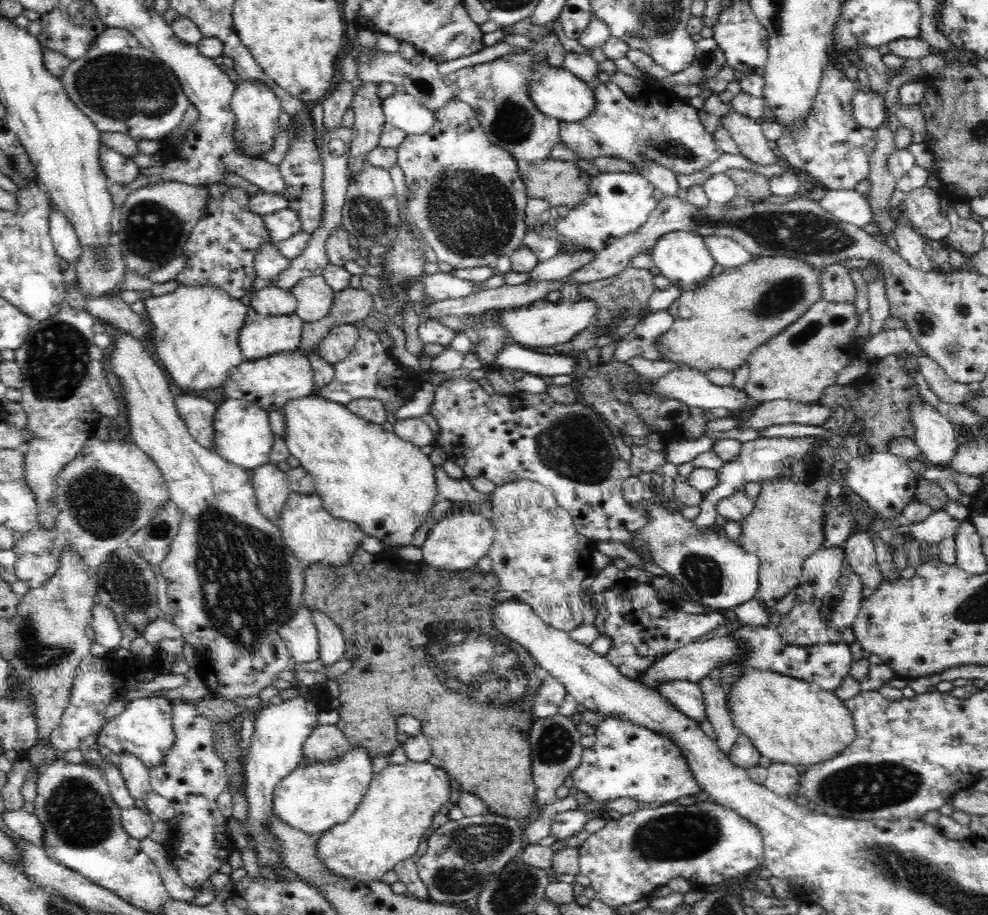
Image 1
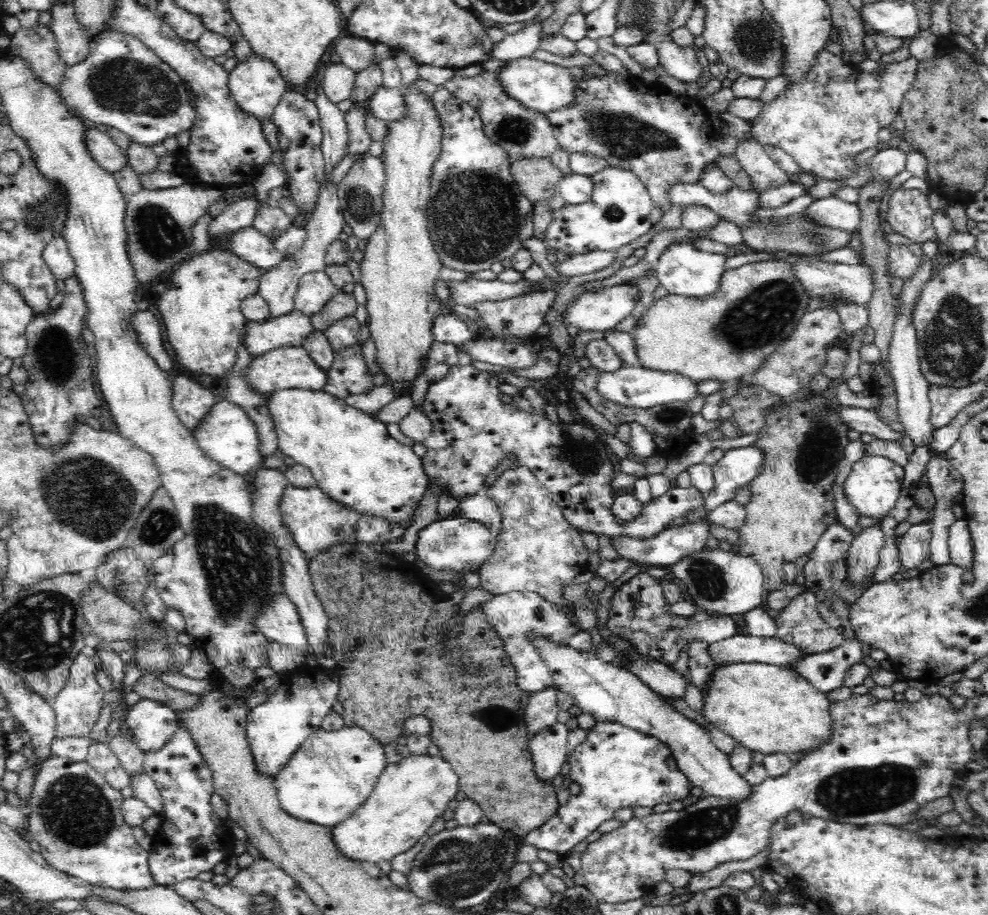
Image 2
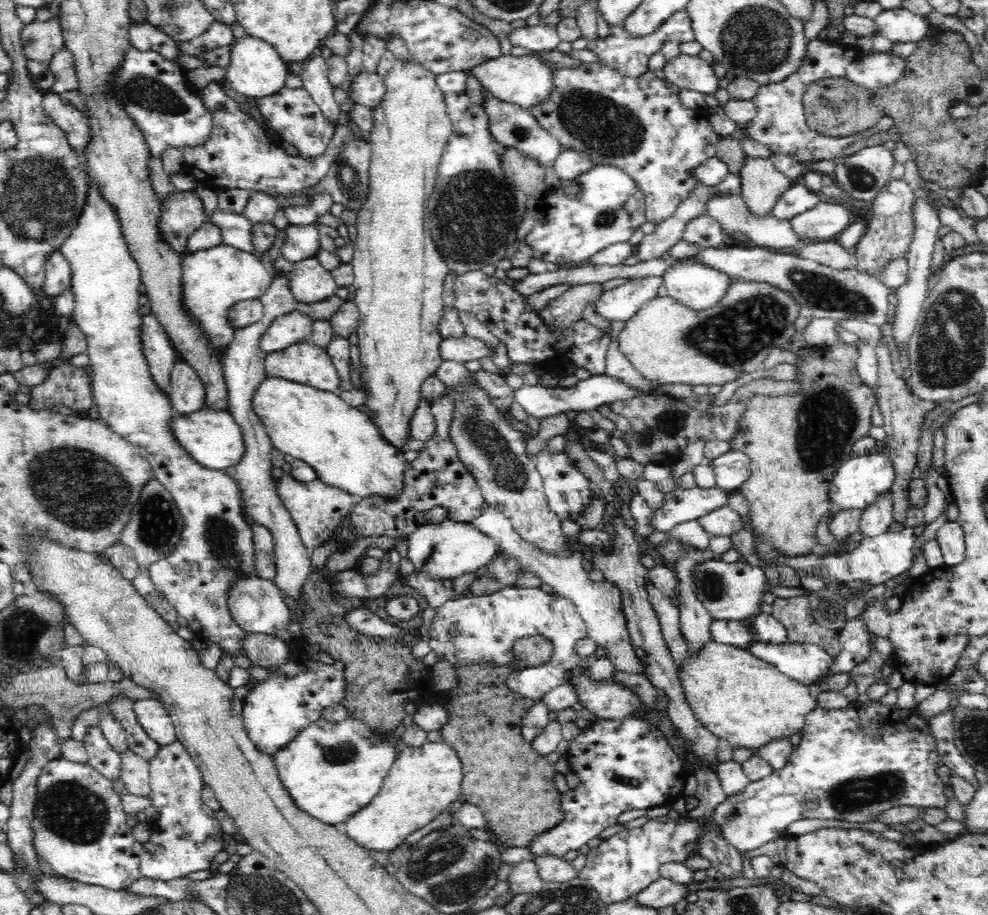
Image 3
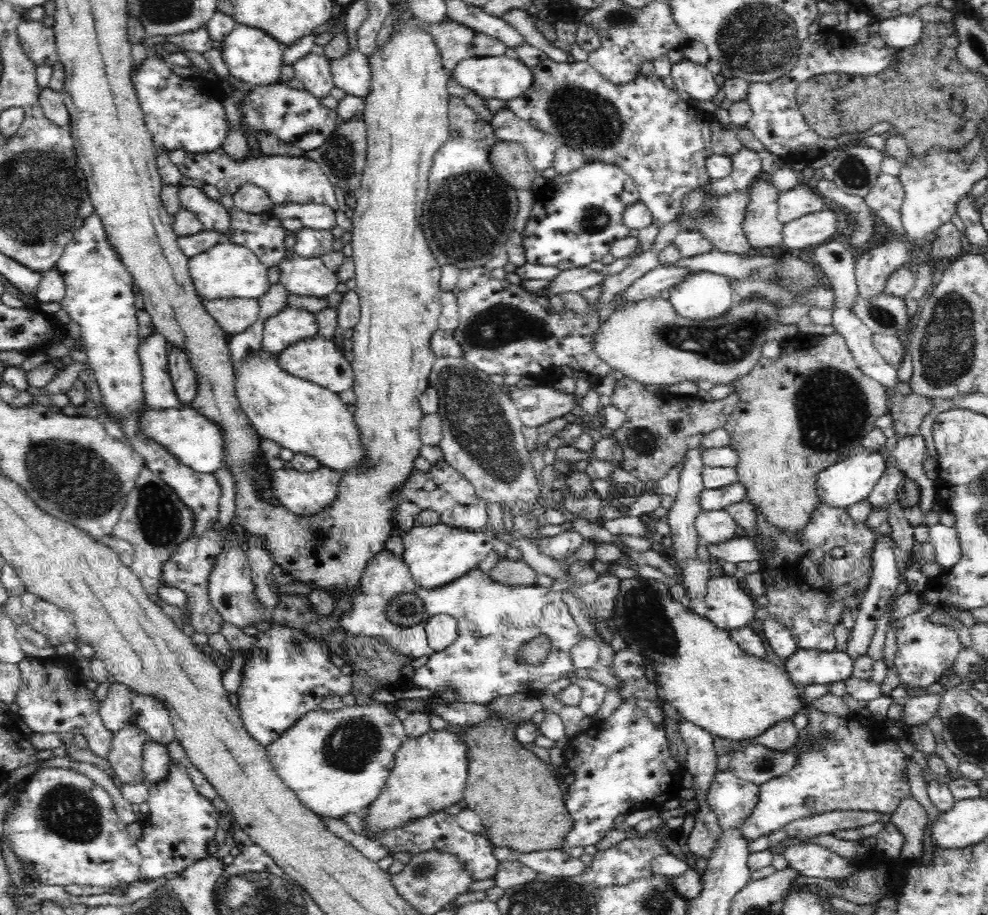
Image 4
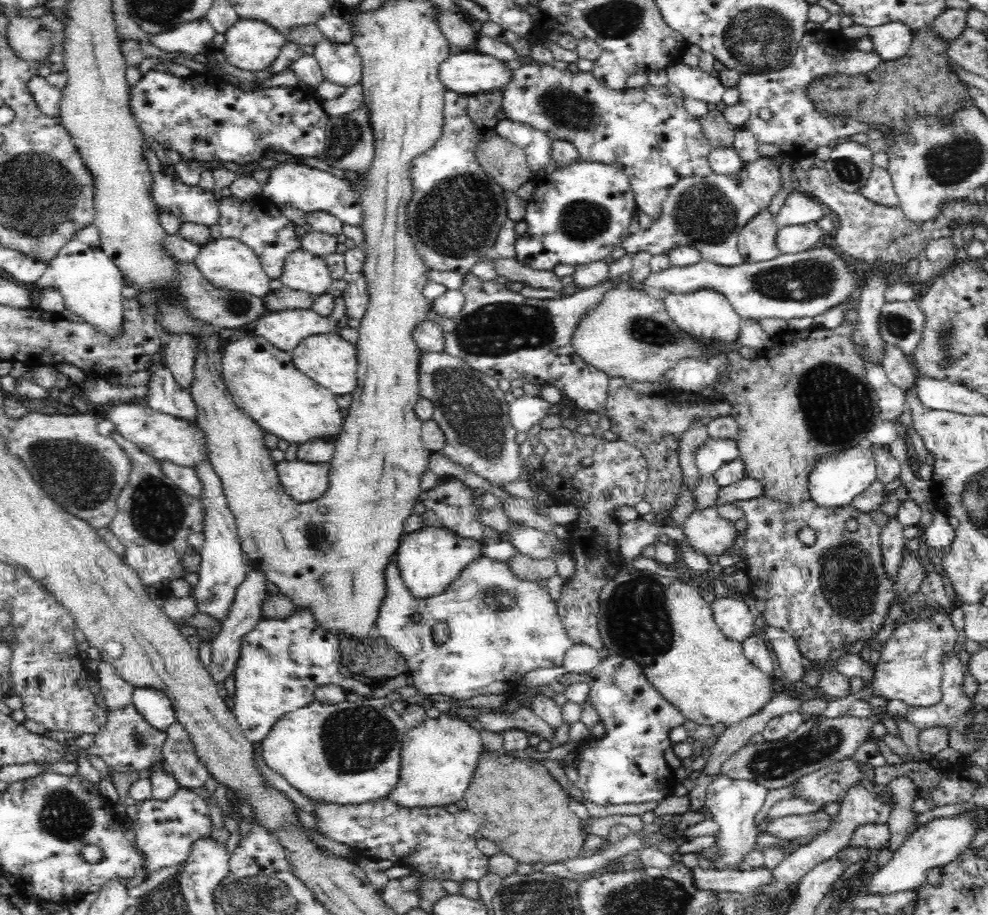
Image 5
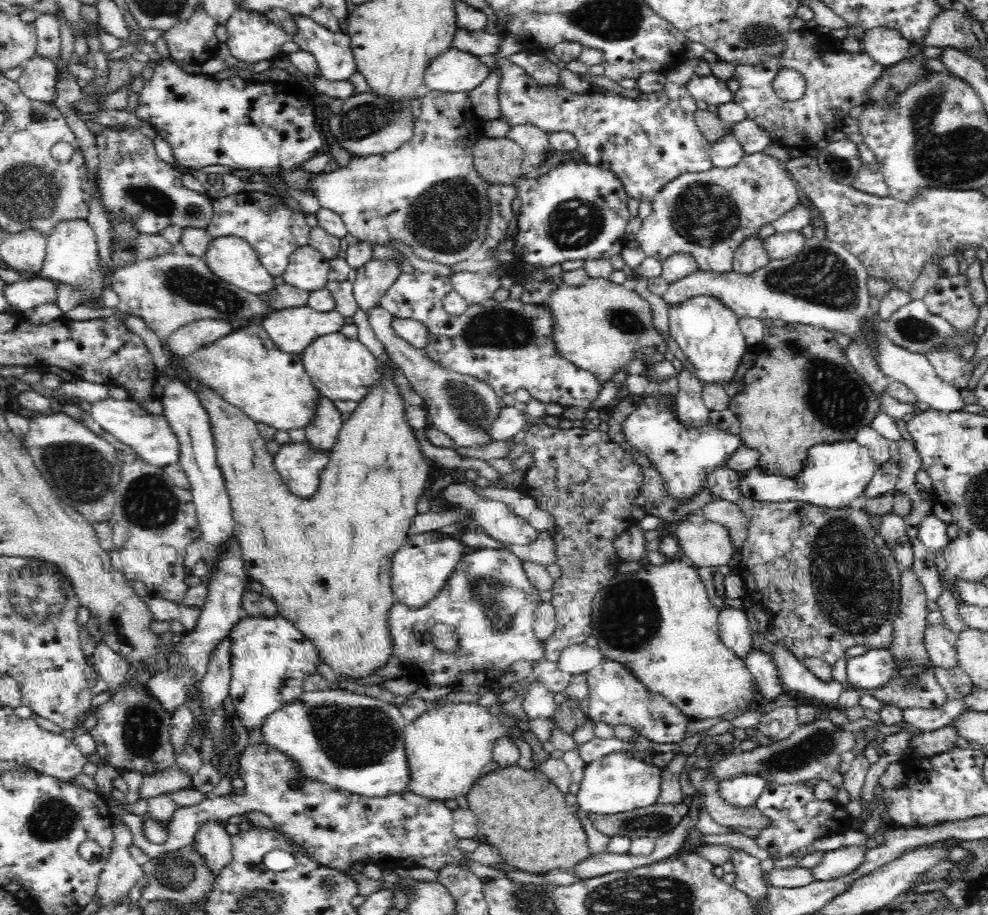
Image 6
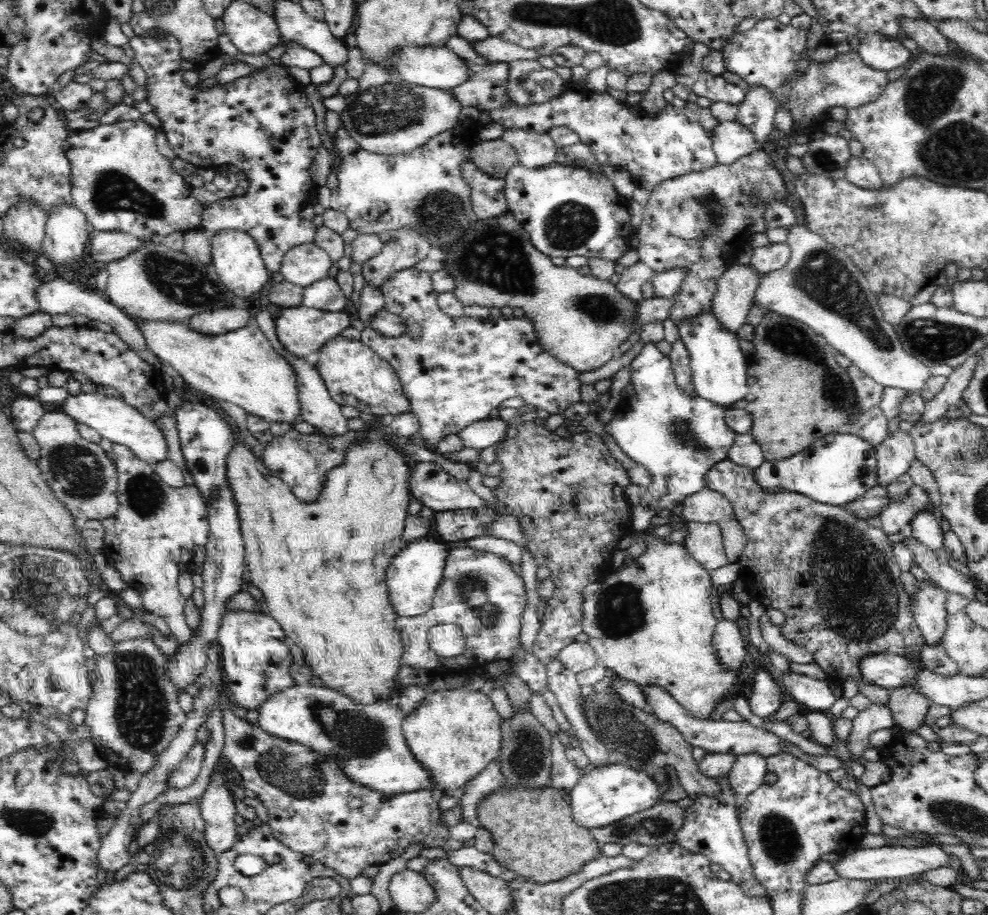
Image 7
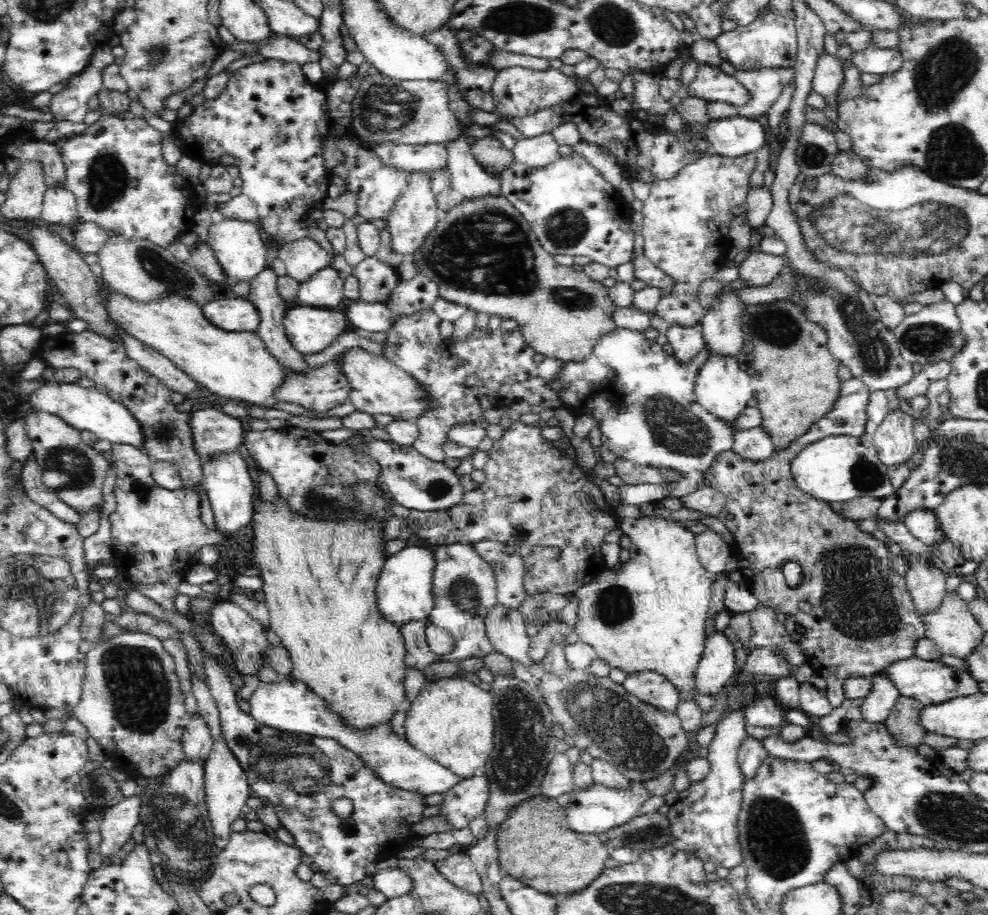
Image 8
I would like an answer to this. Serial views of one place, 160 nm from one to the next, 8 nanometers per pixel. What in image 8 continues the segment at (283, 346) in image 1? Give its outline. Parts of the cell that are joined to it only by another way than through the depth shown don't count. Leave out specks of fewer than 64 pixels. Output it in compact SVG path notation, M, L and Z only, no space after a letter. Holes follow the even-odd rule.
M298 304L286 311L283 323L293 348L302 355L322 352L350 329L344 312Z

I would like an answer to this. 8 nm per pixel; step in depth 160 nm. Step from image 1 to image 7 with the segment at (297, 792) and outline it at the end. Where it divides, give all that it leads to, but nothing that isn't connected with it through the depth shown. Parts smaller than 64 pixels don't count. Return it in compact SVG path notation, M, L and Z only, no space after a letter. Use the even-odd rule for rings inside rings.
M294 684L280 692L268 696L257 708L258 725L270 736L311 748L322 756L334 756L341 760L342 772L354 782L386 794L398 794L434 788L430 773L420 764L407 745L402 730L403 715L398 707L388 701L378 701L374 704L354 703L350 697L326 686L310 684Z

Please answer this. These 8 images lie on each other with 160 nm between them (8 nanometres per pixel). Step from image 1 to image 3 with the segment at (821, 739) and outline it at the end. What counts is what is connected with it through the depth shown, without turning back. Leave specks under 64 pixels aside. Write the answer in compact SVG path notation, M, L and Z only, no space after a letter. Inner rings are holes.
M710 640L698 652L688 650L687 653L689 657L678 671L686 701L690 703L698 722L706 725L718 738L728 740L734 748L757 750L773 740L790 738L795 732L801 733L806 724L806 714L818 707L810 686L782 674L776 666L750 654L747 649Z

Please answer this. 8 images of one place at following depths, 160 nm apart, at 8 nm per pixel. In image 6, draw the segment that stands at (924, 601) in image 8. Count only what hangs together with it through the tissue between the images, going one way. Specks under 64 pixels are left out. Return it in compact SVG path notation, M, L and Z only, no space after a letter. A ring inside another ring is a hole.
M944 623L935 626L927 626L924 630L924 642L929 660L934 666L940 668L954 668L959 666L956 655L955 635Z

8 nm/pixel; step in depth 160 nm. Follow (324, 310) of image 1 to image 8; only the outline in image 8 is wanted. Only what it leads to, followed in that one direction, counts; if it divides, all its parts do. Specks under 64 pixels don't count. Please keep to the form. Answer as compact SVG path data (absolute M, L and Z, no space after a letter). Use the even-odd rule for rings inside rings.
M311 237L286 242L286 244L281 246L278 256L287 268L287 275L300 283L304 282L304 280L308 280L308 278L310 278L310 276L312 276L316 271L328 267L330 261L328 252L326 252L326 250Z

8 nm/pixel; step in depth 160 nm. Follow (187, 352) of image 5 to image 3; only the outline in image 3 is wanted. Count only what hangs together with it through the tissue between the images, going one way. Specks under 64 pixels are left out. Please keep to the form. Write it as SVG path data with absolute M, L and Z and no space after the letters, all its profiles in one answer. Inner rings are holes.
M177 359L171 373L169 400L171 408L180 415L188 415L205 408L206 390L202 380L182 359Z

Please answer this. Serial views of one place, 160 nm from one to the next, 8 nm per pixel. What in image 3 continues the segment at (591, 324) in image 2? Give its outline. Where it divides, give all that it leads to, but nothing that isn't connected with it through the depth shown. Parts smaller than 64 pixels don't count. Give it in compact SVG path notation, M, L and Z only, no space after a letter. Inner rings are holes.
M646 276L628 279L628 282L604 291L596 302L594 310L610 322L626 322L636 314L646 302L657 297L663 278Z

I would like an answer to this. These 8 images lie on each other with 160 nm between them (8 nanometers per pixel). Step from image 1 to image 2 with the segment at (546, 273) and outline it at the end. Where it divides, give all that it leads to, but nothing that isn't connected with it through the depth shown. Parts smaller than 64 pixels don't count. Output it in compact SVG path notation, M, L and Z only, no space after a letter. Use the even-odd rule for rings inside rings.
M592 251L576 256L566 257L563 261L553 264L555 271L563 278L578 276L579 274L590 274L610 266L616 258L616 252Z

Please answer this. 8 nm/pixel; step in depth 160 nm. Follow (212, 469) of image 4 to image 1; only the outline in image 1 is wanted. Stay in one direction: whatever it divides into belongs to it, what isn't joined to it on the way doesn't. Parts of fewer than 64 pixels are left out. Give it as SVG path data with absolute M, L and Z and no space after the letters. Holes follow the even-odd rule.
M222 398L214 418L214 451L224 460L250 472L270 463L270 450L275 434L271 430L269 413L254 403L241 399Z

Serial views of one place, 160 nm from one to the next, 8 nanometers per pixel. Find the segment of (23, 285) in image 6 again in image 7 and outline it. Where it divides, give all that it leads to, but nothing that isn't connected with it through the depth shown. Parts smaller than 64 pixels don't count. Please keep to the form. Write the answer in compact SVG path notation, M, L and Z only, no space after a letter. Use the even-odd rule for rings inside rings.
M49 277L40 285L35 292L35 299L39 302L39 309L54 316L54 314L84 314L91 320L100 320L113 326L113 332L118 333L122 340L129 344L130 349L134 350L142 359L149 363L150 366L162 373L160 358L154 355L146 348L146 340L143 338L140 327L136 325L136 320L129 314L126 314L119 306L112 304L108 298L94 289L84 288L69 282L60 277Z

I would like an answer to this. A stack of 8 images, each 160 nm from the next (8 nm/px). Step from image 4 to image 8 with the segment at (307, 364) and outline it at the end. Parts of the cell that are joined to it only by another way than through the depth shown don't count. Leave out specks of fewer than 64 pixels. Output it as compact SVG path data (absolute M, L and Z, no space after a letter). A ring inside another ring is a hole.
M354 348L352 352L344 351L338 360L342 375L350 383L348 402L358 411L372 416L387 414L396 419L416 422L426 410L434 406L428 403L428 396L422 392L418 381L383 356L374 356L362 348Z

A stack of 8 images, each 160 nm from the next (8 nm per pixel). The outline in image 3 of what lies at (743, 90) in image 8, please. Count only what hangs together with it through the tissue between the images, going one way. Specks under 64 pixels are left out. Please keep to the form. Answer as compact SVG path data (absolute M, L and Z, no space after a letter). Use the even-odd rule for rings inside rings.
M678 54L663 66L667 80L675 86L696 90L702 94L713 94L718 90L718 80L713 65L698 55Z

